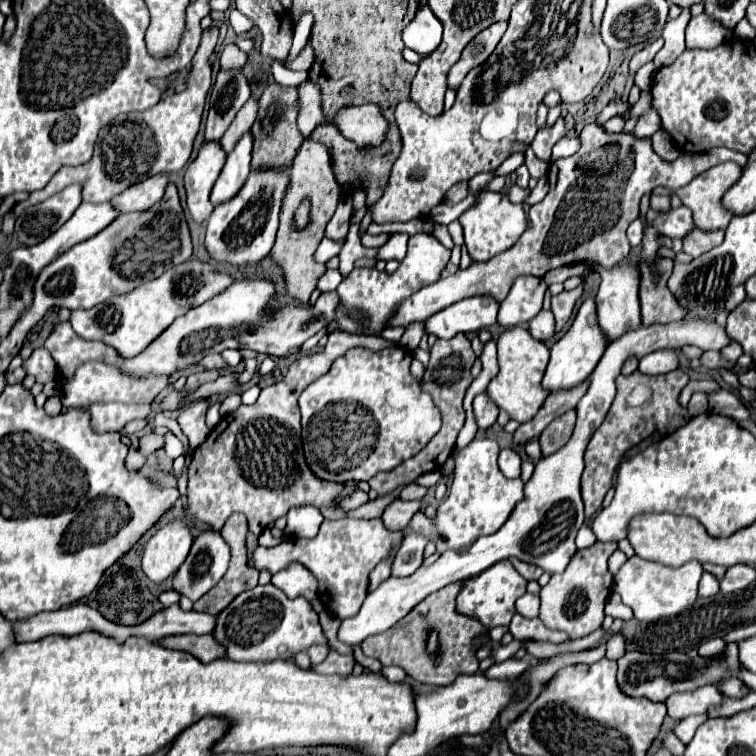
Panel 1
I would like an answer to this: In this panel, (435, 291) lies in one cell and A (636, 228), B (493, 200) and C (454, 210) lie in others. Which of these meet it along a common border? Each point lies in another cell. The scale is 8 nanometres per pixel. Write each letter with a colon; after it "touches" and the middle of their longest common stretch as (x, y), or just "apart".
A: touches (626, 230)
B: touches (509, 247)
C: apart

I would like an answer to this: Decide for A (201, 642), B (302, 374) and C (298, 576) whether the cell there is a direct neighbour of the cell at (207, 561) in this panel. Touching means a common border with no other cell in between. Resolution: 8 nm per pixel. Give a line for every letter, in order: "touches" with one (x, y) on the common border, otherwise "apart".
A: apart
B: touches (213, 528)
C: apart

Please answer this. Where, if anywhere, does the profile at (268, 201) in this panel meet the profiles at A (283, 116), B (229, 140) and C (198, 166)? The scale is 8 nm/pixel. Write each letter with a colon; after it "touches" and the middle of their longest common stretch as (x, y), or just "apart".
A: touches (270, 167)
B: apart
C: touches (210, 213)

